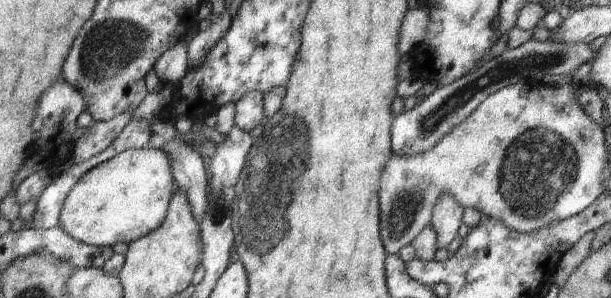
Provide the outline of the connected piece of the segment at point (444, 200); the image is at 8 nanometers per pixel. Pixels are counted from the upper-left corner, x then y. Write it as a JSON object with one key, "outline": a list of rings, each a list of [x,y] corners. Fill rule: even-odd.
{"outline":[[[442,194],[437,199],[430,218],[430,229],[435,235],[437,249],[447,250],[447,246],[457,236],[461,217],[461,207],[449,195]]]}

